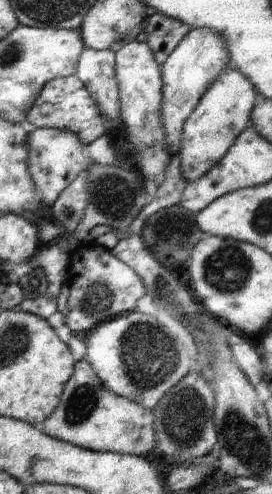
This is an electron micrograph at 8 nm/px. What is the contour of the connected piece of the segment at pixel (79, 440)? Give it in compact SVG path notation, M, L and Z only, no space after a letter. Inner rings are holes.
M85 359L76 362L56 410L44 420L40 428L48 436L94 452L149 458L155 449L153 412L102 386L92 366Z

